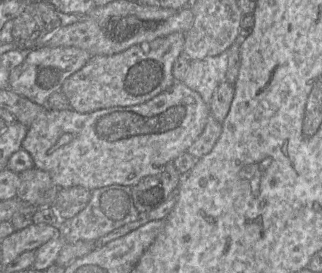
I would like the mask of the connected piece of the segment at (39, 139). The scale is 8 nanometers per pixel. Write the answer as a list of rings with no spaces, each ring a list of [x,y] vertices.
[[[175,82],[169,89],[161,92],[152,99],[133,106],[114,106],[96,110],[90,113],[78,113],[72,109],[70,110],[51,110],[48,109],[45,113],[38,116],[33,123],[29,126],[26,136],[22,141],[21,149],[26,150],[33,158],[34,168],[47,172],[52,178],[53,182],[58,188],[69,188],[73,186],[81,186],[90,191],[110,186],[113,184],[124,186],[135,186],[142,178],[155,174],[162,170],[162,168],[173,161],[195,142],[201,135],[210,115],[209,105],[205,103],[200,94],[189,87],[183,82]]]

